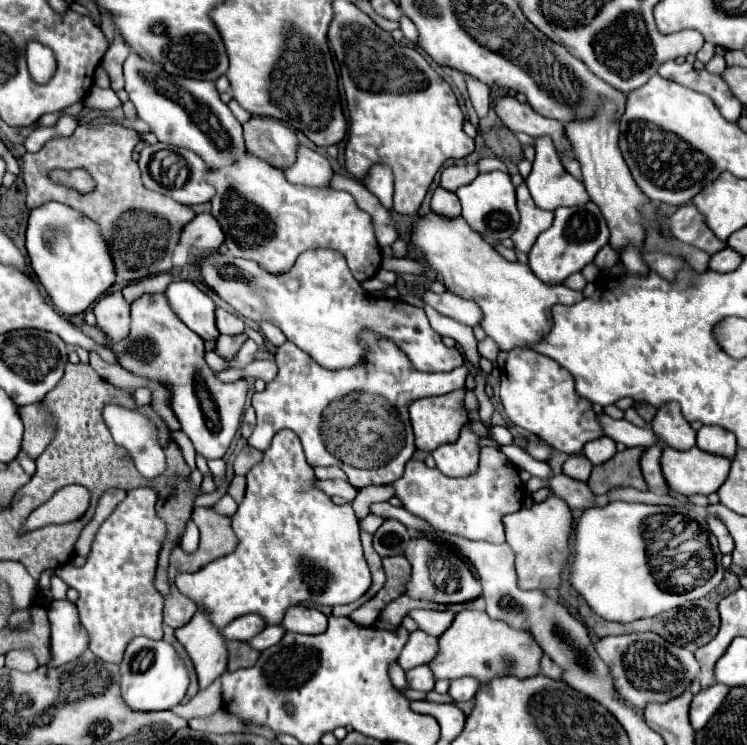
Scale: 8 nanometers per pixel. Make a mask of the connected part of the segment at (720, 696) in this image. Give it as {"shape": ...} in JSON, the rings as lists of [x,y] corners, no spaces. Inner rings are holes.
{"shape":[[[712,685],[696,693],[690,703],[690,725],[694,725],[694,729],[702,729],[720,707],[726,693],[728,693],[726,685]]]}

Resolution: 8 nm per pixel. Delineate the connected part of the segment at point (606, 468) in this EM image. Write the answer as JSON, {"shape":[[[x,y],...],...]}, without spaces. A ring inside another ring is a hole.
{"shape":[[[626,449],[616,453],[604,465],[596,465],[588,479],[588,487],[594,495],[604,495],[610,487],[634,487],[646,491],[642,475],[638,477],[638,459],[644,449]]]}

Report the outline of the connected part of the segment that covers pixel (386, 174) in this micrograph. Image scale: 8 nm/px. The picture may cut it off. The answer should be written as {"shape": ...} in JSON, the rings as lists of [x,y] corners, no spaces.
{"shape":[[[374,165],[370,169],[370,177],[364,179],[364,185],[386,209],[392,209],[392,171],[386,165]]]}

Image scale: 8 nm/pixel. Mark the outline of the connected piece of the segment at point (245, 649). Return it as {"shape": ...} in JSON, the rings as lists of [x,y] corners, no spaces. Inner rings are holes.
{"shape":[[[228,641],[228,651],[230,651],[230,655],[228,655],[228,669],[226,671],[252,667],[260,655],[258,651],[250,649],[248,643],[242,643],[242,641]]]}

